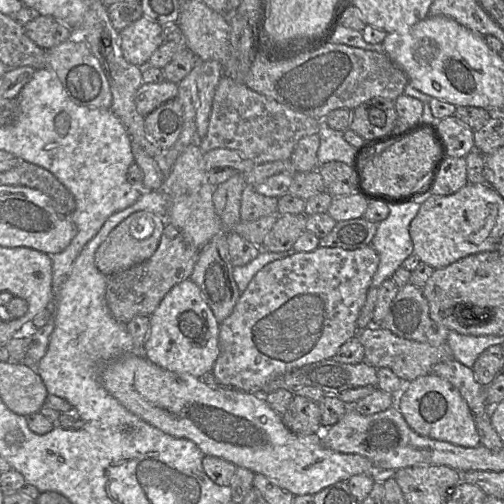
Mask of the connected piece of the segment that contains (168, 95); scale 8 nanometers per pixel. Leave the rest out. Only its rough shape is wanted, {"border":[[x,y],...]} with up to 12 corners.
{"border":[[143,83],[135,96],[138,113],[147,116],[176,99],[178,84]]}

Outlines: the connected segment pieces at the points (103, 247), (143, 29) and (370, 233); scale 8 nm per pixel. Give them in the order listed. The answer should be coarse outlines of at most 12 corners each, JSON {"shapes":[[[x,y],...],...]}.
{"shapes":[[[138,211],[120,222],[95,252],[105,276],[148,260],[165,226]],[[143,15],[119,31],[125,59],[142,69],[164,43]],[[337,222],[321,247],[355,250],[371,245],[378,224]]]}

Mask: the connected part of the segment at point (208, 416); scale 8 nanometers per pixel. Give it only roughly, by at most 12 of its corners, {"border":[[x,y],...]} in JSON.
{"border":[[127,354],[110,395],[294,496],[372,474],[297,435],[262,394]]}

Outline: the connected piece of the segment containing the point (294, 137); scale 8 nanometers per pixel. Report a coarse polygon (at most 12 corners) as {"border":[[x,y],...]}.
{"border":[[223,75],[203,153],[289,160],[320,120]]}

